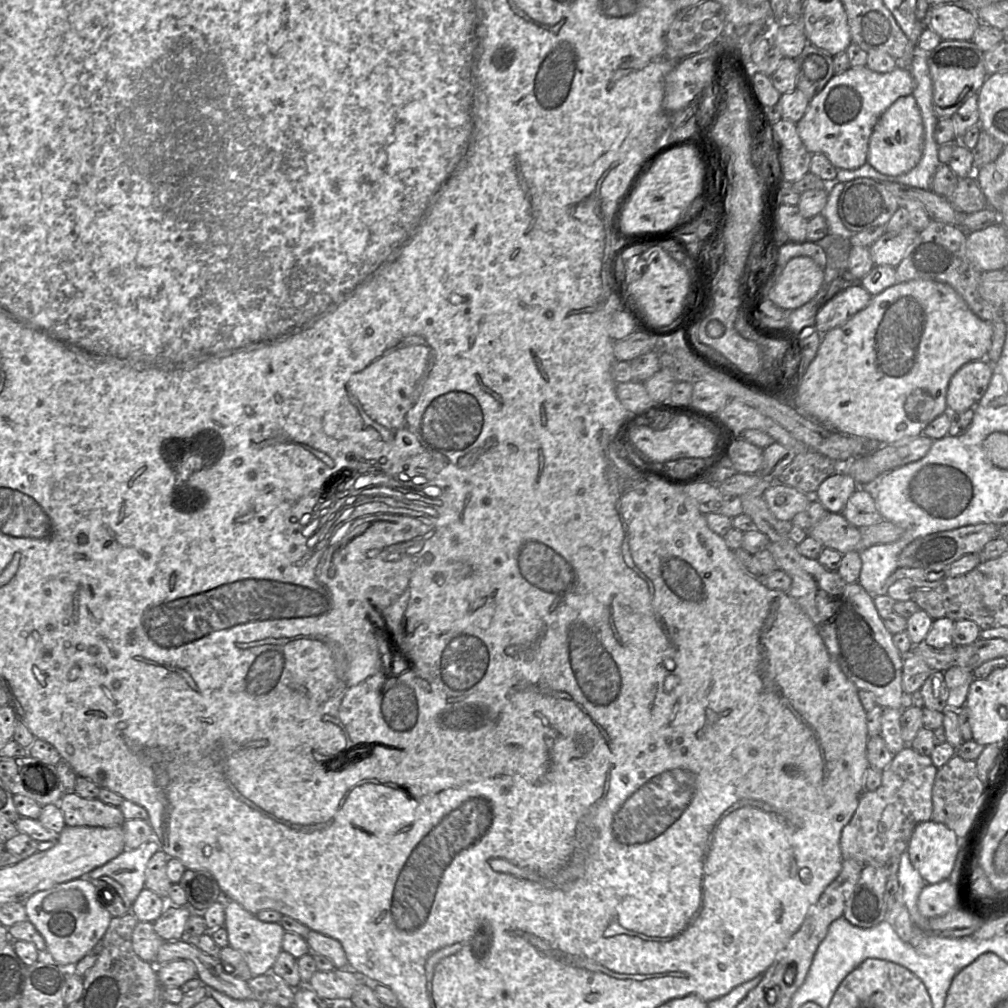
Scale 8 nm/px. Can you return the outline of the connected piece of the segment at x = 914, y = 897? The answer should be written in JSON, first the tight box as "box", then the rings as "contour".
{"box":[897,850,929,932],"contour":[[[907,850],[900,855],[897,878],[903,891],[903,903],[907,908],[913,923],[924,932],[928,932],[929,918],[922,916],[917,907],[919,894],[927,883],[912,865]]]}

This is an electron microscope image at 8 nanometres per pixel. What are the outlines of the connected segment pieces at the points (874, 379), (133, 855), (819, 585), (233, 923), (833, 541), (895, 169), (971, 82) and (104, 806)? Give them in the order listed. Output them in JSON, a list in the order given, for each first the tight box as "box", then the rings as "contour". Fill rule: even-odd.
[{"box":[789,279,992,445],"contour":[[[927,279],[896,283],[872,296],[868,305],[844,324],[822,335],[816,356],[789,403],[828,428],[880,445],[916,438],[934,419],[949,412],[946,395],[952,376],[965,364],[986,358],[992,335],[992,323],[976,316],[950,285]]]},{"box":[86,840,160,903],"contour":[[[150,840],[133,850],[125,850],[102,866],[90,871],[86,877],[111,877],[119,882],[129,901],[134,903],[145,886],[145,869],[149,859],[160,850],[160,844]]]},{"box":[766,542,906,709],"contour":[[[769,542],[766,548],[772,554],[777,567],[791,577],[792,583],[787,593],[812,620],[831,658],[836,661],[847,678],[859,690],[871,692],[877,705],[883,708],[902,709],[902,669],[906,655],[902,655],[894,645],[893,635],[885,627],[876,609],[874,595],[867,592],[858,582],[846,583],[837,571],[826,569],[817,559],[803,556],[797,546],[795,543]]]},{"box":[223,900,284,976],"contour":[[[234,900],[223,902],[225,903],[224,927],[228,933],[229,946],[243,954],[253,976],[270,972],[282,950],[284,928],[280,923],[259,920],[256,915],[245,910]]]},{"box":[806,513,861,555],"contour":[[[828,513],[816,525],[806,530],[823,547],[837,550],[842,555],[861,551],[860,529],[849,523],[841,513]]]},{"box":[867,95,924,176],"contour":[[[913,95],[899,97],[877,120],[871,133],[867,162],[878,172],[899,176],[912,170],[924,149],[924,126],[921,112]]]},{"box":[927,40,987,117],"contour":[[[942,40],[927,54],[933,83],[933,108],[936,116],[951,117],[971,95],[978,93],[987,72],[984,52],[972,40]]]},{"box":[59,792,125,828],"contour":[[[66,792],[59,802],[67,826],[112,828],[121,826],[125,818],[119,807],[98,798],[85,799],[75,792]]]}]

